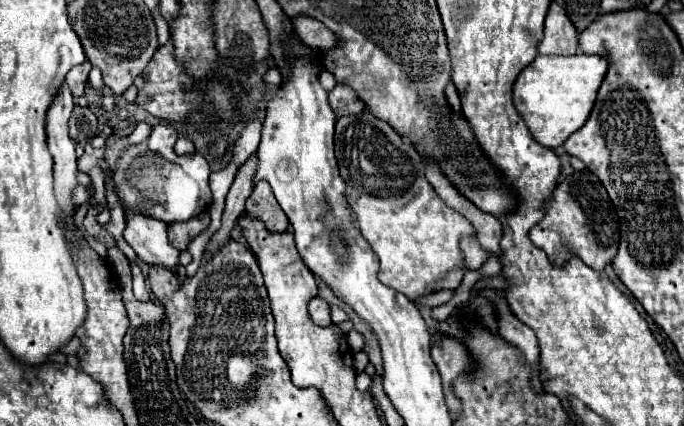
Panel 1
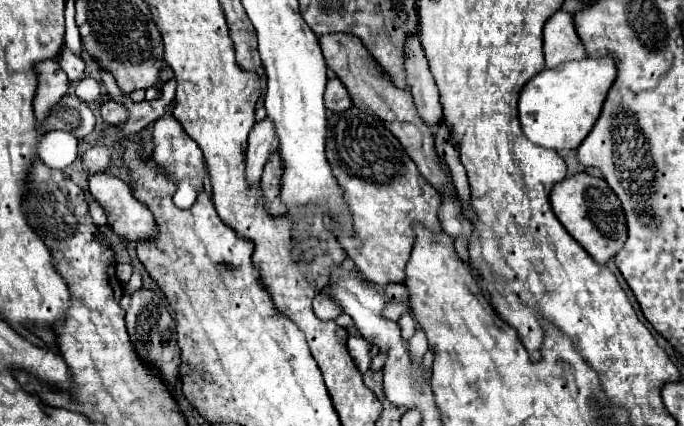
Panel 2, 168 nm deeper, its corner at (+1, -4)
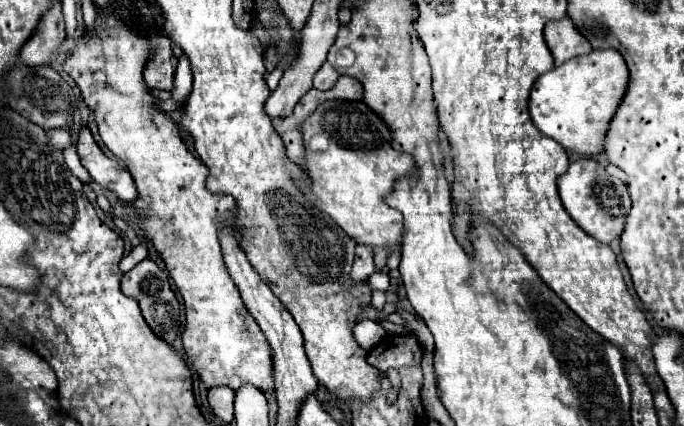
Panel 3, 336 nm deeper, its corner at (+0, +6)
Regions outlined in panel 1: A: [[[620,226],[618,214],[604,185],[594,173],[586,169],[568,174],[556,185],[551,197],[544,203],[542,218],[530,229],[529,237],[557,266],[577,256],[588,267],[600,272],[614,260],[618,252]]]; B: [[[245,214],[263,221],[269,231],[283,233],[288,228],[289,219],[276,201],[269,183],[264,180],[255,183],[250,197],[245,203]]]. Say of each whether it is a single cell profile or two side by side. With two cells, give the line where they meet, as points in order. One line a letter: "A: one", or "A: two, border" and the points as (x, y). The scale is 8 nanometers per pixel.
A: one
B: one

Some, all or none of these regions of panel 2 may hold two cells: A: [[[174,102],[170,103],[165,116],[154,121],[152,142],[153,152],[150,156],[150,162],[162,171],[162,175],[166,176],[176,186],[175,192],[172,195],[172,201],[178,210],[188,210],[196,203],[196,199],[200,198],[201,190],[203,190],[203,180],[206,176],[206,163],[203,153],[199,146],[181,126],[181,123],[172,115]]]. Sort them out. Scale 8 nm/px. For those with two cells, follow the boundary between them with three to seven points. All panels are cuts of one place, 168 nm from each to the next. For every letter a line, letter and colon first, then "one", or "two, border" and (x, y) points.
A: one

